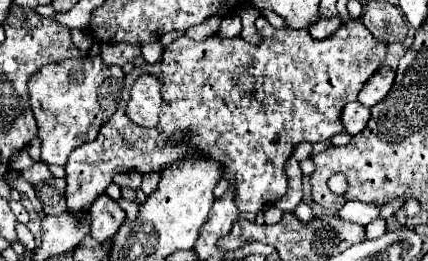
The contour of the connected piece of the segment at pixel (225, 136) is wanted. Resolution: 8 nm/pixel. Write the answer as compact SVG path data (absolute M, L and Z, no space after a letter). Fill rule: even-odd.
M259 17L255 21L255 27L263 35L263 41L259 45L251 45L241 37L221 39L219 35L213 35L199 43L189 37L181 37L165 47L159 63L145 63L143 67L135 67L129 75L125 75L125 91L115 115L109 119L109 123L103 125L103 131L99 131L93 143L85 143L69 155L69 161L65 165L65 193L69 211L79 213L83 207L89 207L97 197L105 193L107 185L117 173L161 173L177 161L187 159L191 153L203 155L223 165L223 177L215 187L215 199L219 199L227 191L229 179L237 185L235 203L243 213L261 213L265 205L273 205L277 199L281 199L287 193L285 163L293 155L293 149L303 141L321 143L345 131L341 123L343 107L351 101L357 101L363 85L381 67L387 55L387 45L371 37L361 21L343 23L333 35L323 41L313 39L307 31L277 29L265 17ZM141 73L155 73L159 79L163 79L161 113L159 123L153 129L145 129L133 123L125 113L129 89L135 75ZM159 127L179 127L179 131L175 131L175 135L167 139L167 135L159 135Z

